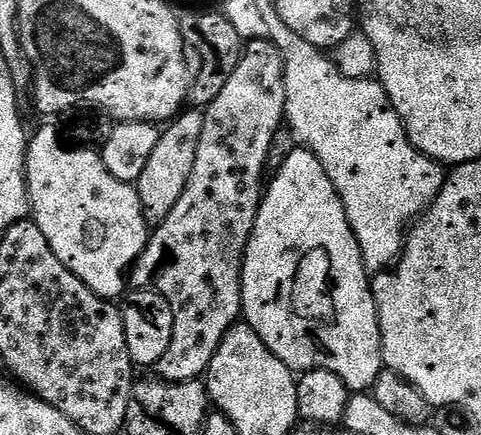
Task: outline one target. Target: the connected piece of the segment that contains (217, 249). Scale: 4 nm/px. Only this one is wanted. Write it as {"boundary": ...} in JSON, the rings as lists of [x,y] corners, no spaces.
{"boundary":[[[271,40],[248,41],[243,46],[238,67],[234,67],[234,75],[226,79],[226,87],[218,91],[218,95],[203,110],[204,126],[202,127],[202,139],[198,145],[198,155],[194,161],[194,171],[190,171],[190,179],[186,183],[186,191],[182,191],[182,199],[174,205],[174,211],[162,222],[155,226],[154,232],[149,236],[148,246],[142,251],[142,255],[136,260],[134,266],[134,285],[136,289],[155,289],[170,303],[174,311],[174,339],[166,351],[166,355],[154,367],[154,373],[161,381],[195,381],[207,374],[210,363],[216,357],[220,345],[228,330],[241,320],[244,304],[242,303],[242,275],[244,274],[244,256],[248,240],[252,238],[254,223],[258,219],[260,202],[266,192],[266,173],[264,168],[272,157],[272,144],[280,133],[280,125],[285,124],[286,118],[286,83],[284,82],[284,55],[279,48],[271,45]]]}

